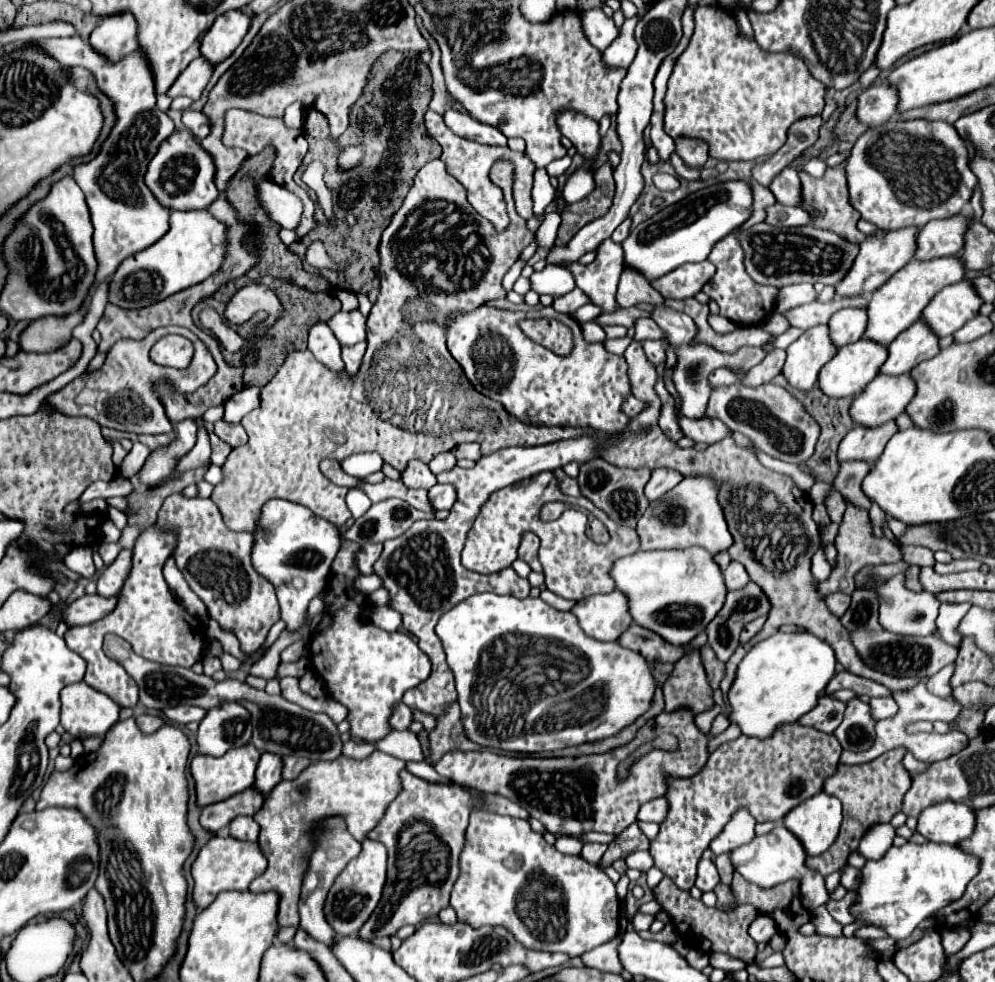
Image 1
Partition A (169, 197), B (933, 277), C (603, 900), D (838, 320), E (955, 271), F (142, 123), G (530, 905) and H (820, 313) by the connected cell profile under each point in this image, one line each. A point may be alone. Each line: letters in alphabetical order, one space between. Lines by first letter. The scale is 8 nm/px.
A
B E
C G
D
F
H

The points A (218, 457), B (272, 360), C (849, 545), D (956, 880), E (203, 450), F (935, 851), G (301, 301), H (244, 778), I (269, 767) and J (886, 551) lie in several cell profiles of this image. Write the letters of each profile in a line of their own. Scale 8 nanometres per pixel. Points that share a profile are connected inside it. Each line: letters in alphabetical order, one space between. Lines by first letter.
A
B G
C J
D F
E
H
I

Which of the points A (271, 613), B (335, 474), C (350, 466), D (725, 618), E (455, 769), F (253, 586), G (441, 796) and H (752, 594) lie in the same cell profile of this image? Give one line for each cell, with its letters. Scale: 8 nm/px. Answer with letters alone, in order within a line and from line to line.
A F
B
C
D H
E
G

